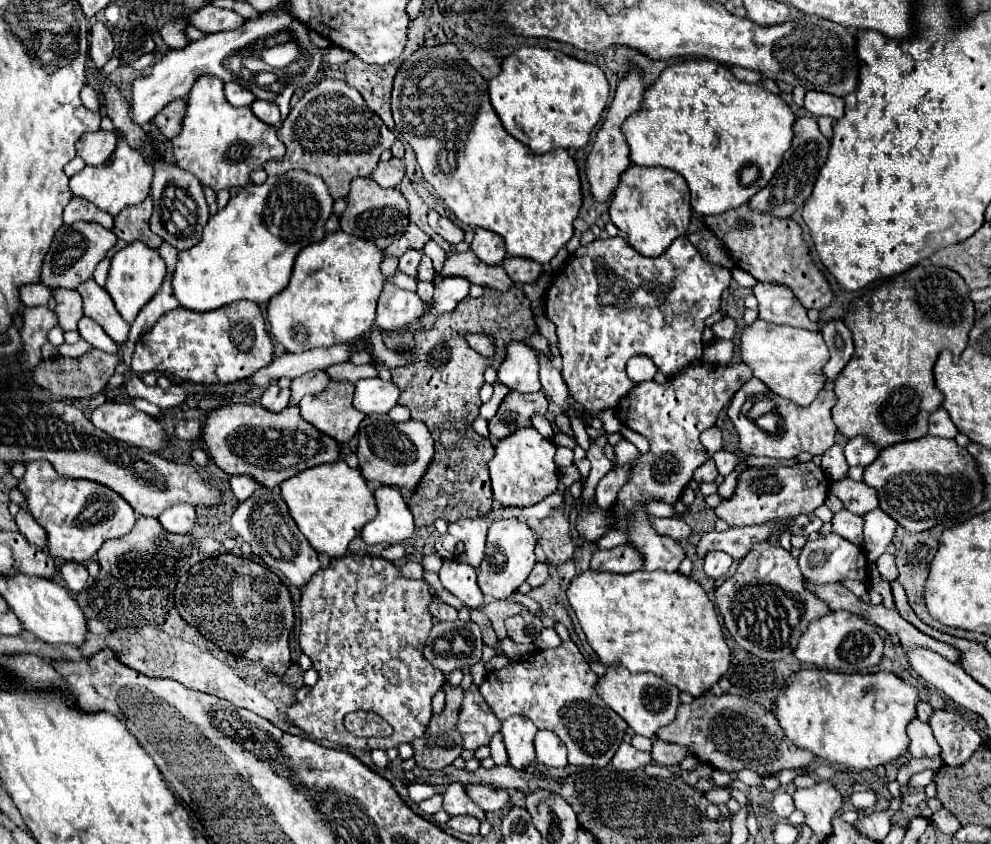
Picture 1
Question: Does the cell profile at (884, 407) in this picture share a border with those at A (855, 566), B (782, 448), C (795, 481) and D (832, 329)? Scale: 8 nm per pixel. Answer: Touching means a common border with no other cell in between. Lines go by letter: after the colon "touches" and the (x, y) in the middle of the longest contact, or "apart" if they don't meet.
A: apart
B: touches (833, 407)
C: apart
D: touches (853, 345)

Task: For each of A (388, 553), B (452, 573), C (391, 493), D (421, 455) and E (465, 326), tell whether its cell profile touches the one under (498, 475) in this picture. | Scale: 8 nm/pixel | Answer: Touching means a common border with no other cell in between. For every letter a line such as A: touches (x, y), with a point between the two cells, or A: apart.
A: apart
B: apart
C: apart
D: apart
E: touches (488, 472)

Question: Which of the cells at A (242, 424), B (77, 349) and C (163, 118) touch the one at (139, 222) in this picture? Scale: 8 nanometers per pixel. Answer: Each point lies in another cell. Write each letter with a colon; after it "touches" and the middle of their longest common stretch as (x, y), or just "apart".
A: apart
B: apart
C: apart

